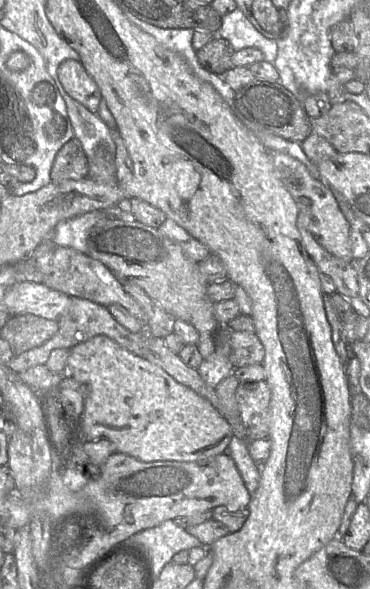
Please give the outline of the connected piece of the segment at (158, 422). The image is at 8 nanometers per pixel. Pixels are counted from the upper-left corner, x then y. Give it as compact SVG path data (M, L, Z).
M98 335L71 348L67 360L67 371L71 377L73 377L86 388L84 411L82 413L79 425L77 426L76 432L73 432L73 434L78 434L84 440L96 441L100 439L108 439L114 443L117 452L128 454L143 462L167 460L179 462L198 462L227 452L228 445L230 444L230 441L233 437L233 431L226 419L208 400L197 394L191 388L177 382L172 376L170 376L159 366L130 352L115 342L113 339L104 335Z

